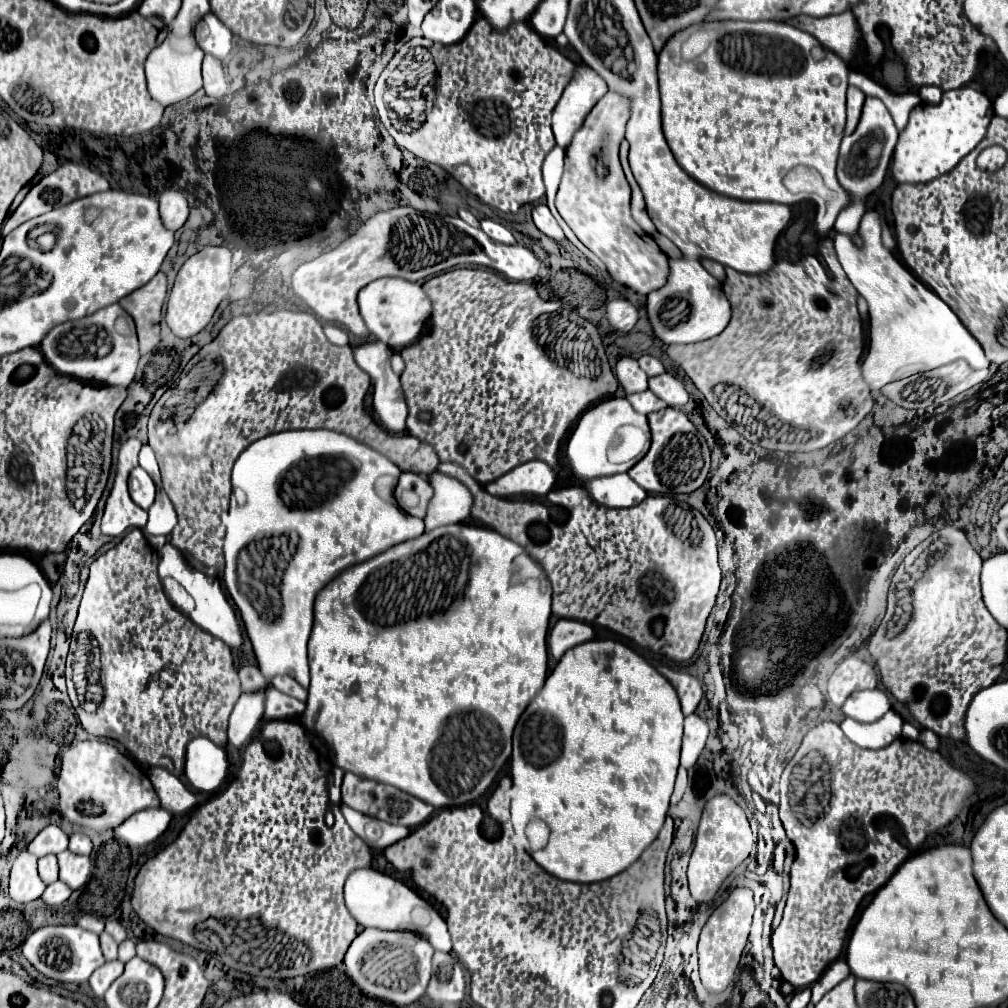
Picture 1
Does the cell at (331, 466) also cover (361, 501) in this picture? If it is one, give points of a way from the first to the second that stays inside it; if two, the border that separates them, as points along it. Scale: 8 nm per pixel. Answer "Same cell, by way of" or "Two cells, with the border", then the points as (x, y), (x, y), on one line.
Same cell, by way of (342, 489)

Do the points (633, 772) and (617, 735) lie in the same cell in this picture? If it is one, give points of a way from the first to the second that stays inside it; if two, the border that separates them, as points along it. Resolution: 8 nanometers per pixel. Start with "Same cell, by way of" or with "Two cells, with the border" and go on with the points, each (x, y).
Same cell, by way of (613, 757)

